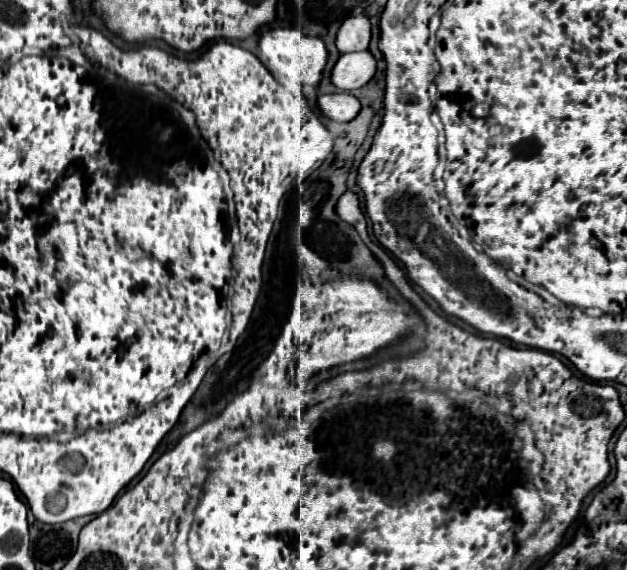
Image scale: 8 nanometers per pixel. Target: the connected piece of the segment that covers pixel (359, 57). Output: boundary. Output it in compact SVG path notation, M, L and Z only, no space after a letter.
M370 51L344 53L332 69L332 83L342 91L364 87L376 73L376 59Z

